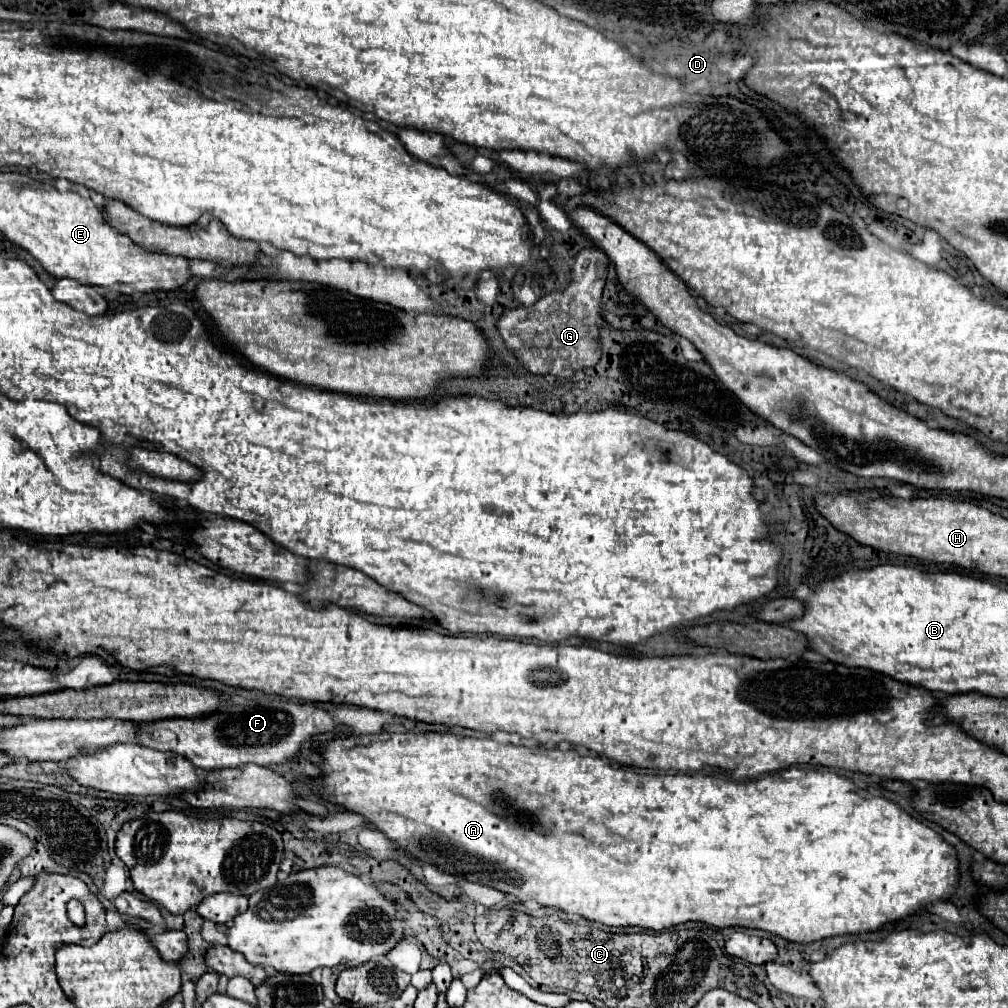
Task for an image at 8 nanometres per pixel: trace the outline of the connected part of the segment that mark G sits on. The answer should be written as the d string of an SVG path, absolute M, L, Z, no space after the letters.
M585 248L575 256L571 282L559 292L539 298L533 306L507 310L497 320L497 330L519 364L531 374L571 378L575 372L595 366L603 352L599 344L601 292L607 280L607 256L597 248Z

